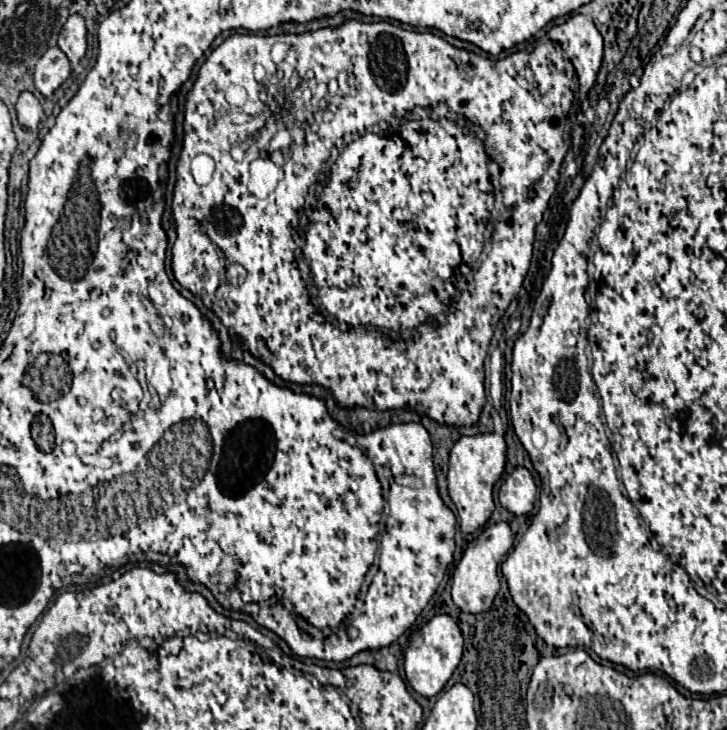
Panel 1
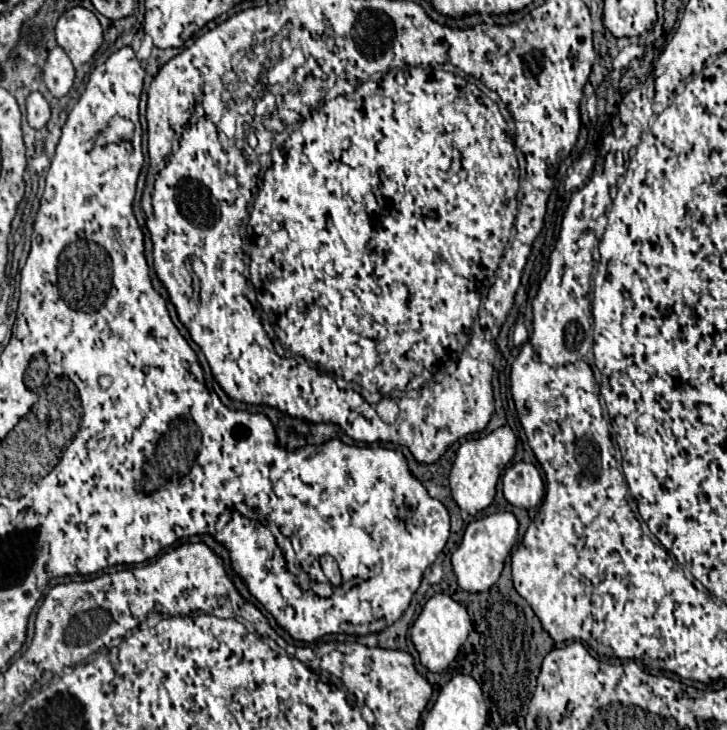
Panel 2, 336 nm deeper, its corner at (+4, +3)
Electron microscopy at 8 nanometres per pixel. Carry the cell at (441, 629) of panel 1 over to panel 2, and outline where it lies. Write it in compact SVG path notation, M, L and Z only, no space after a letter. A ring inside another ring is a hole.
M444 594L432 596L410 629L410 638L414 642L414 648L418 650L420 664L434 674L446 670L450 662L458 656L458 650L462 648L462 644L466 642L470 628L472 628L472 622L462 604L458 604L456 600Z

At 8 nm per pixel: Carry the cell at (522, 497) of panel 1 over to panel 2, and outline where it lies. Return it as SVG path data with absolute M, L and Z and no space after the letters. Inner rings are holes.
M516 462L512 464L504 476L504 498L518 508L532 508L544 498L544 482L534 464Z

